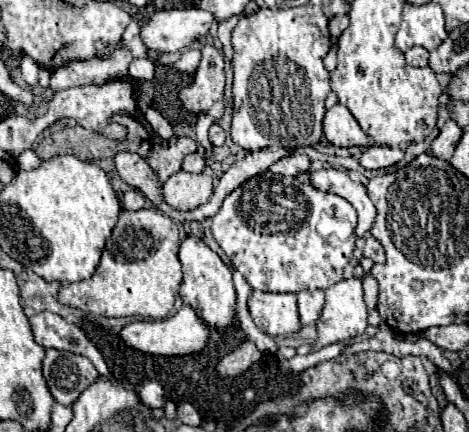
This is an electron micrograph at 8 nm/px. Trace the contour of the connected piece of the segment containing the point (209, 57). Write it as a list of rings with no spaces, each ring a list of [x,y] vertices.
[[[214,46],[202,48],[202,60],[190,88],[180,90],[180,100],[188,112],[208,112],[218,120],[224,112],[224,56]]]

